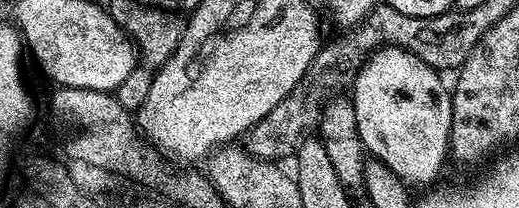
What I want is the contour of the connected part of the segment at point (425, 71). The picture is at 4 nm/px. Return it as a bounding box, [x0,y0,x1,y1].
[352,46,454,187]

